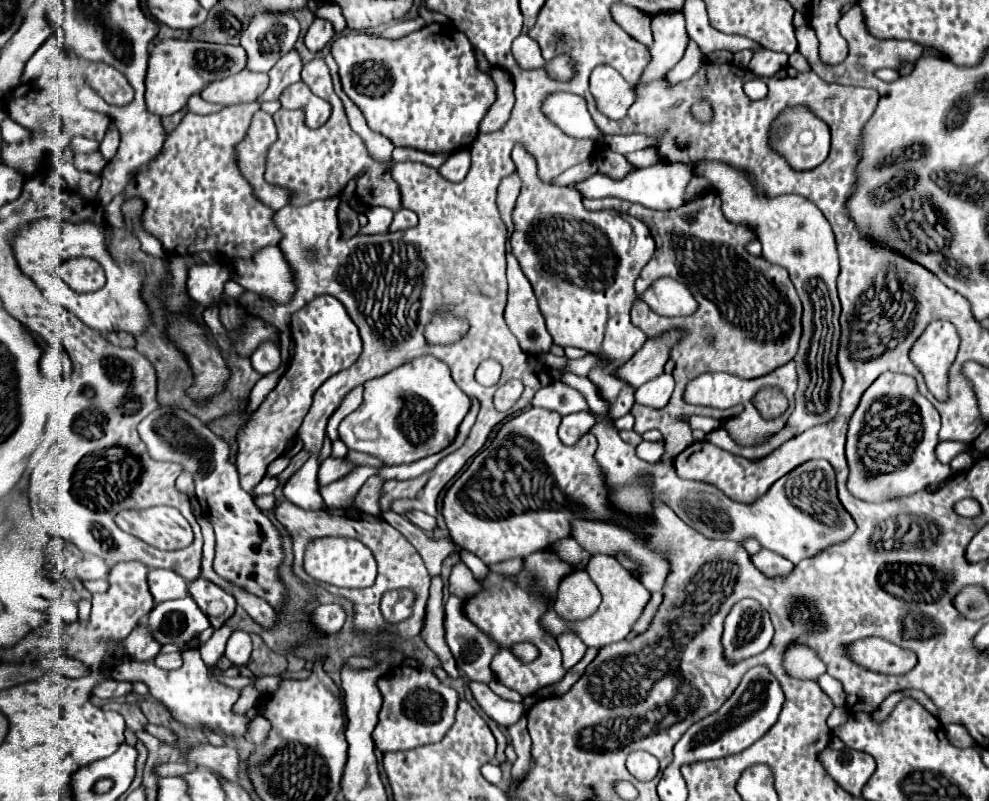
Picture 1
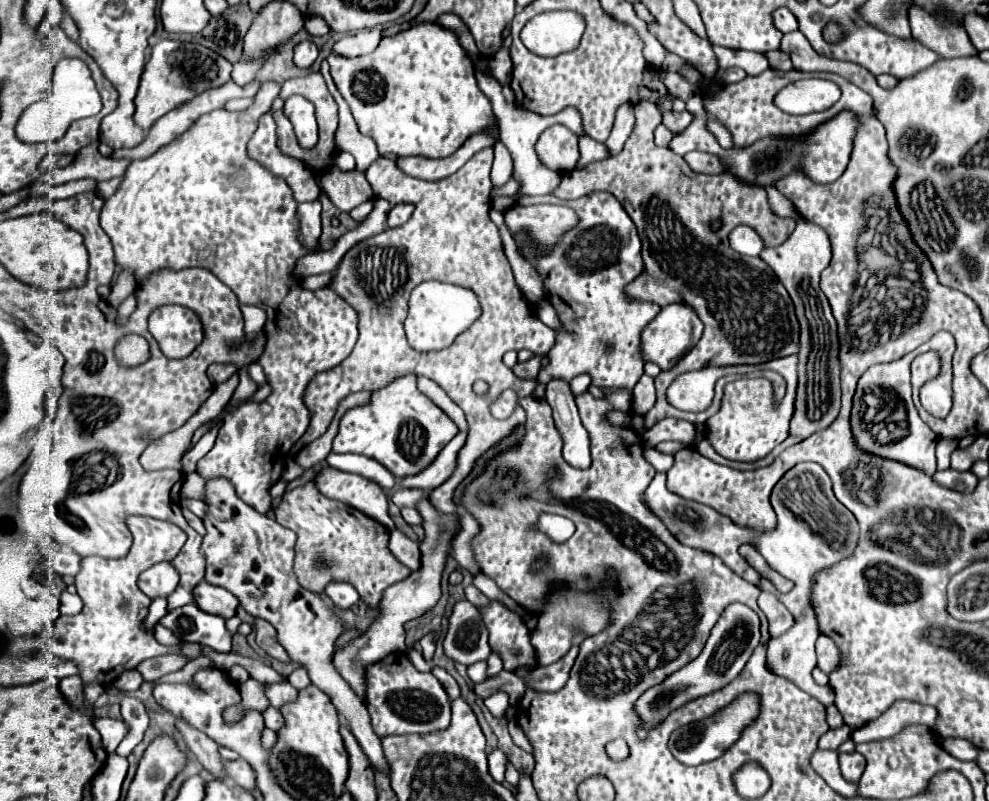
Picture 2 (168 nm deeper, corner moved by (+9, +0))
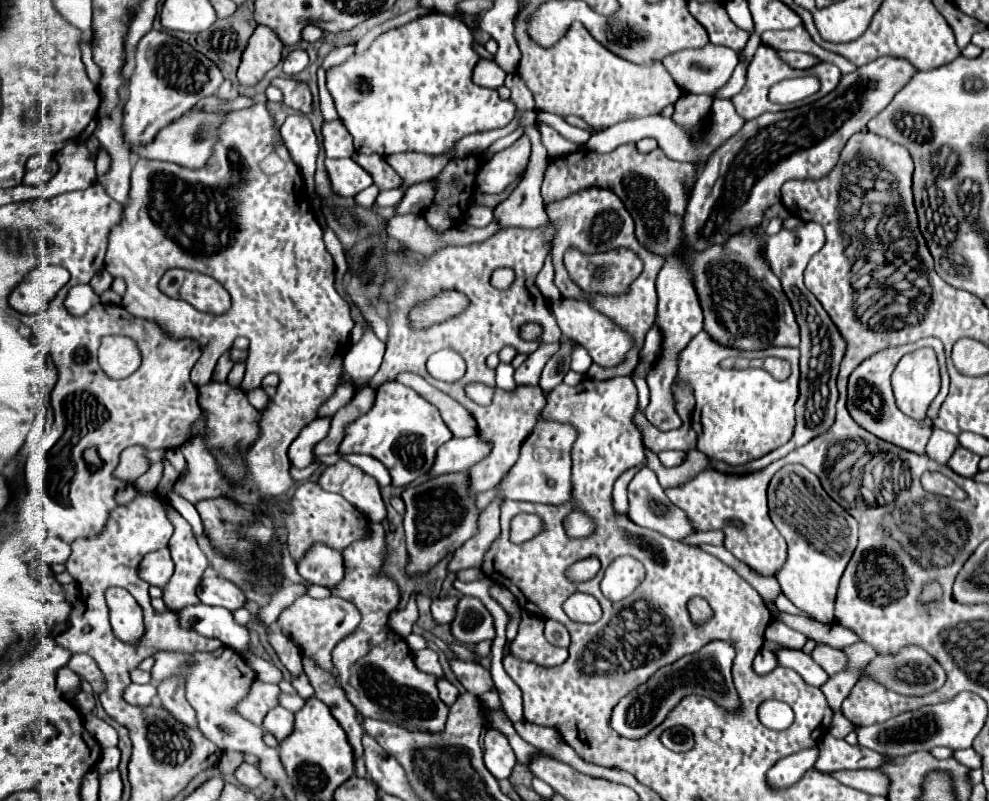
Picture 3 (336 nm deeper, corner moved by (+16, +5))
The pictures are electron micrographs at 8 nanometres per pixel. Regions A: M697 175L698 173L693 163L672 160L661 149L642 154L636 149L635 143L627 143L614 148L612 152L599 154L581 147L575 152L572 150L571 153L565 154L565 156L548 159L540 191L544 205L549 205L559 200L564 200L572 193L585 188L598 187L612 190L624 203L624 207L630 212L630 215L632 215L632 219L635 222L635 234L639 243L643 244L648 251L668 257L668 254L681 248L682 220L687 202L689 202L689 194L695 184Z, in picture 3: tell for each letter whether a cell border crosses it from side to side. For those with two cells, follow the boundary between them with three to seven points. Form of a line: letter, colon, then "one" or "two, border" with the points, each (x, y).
A: one

